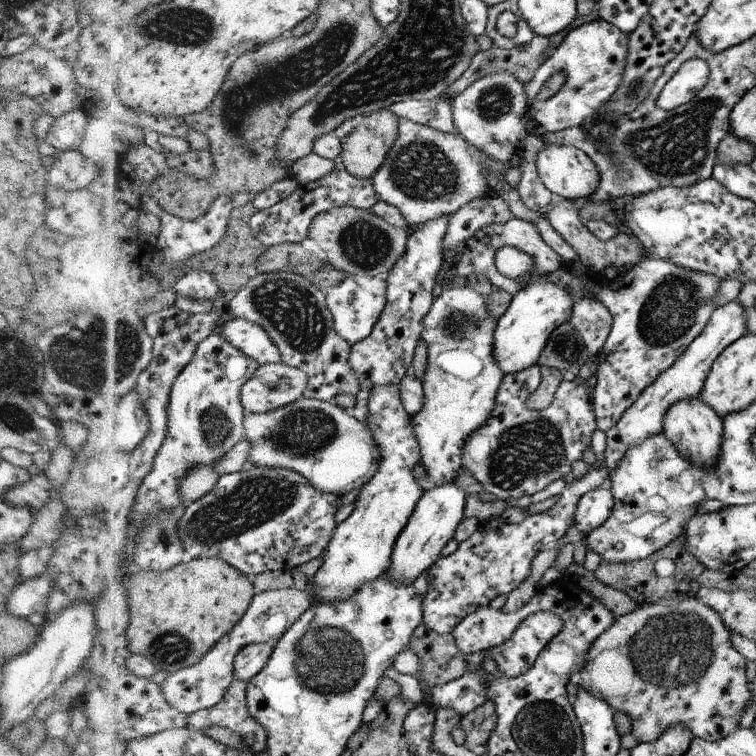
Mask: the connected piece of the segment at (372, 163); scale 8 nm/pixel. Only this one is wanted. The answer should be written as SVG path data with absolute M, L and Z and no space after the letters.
M389 108L359 117L354 132L344 140L344 152L341 158L345 168L356 178L366 178L371 181L389 156L389 150L393 148L398 132L400 132L400 119L398 115L392 114Z

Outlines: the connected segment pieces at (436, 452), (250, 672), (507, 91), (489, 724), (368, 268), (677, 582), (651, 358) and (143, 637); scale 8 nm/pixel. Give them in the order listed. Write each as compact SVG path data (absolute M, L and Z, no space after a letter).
M468 285L445 286L432 302L428 314L422 320L422 326L424 330L421 339L427 346L427 367L421 380L424 406L422 410L414 412L413 429L421 447L419 464L425 469L424 481L427 482L427 488L433 489L434 486L442 486L444 482L455 482L463 467L461 459L464 457L466 441L490 418L496 402L496 392L505 377L505 371L501 369L493 353L497 318L490 314L488 298L484 298Z
M273 643L250 644L236 656L236 678L252 682L269 665L276 647Z
M510 72L488 74L474 82L465 93L458 94L450 101L457 131L490 160L510 162L514 155L523 149L524 139L529 135L529 107L523 86Z
M487 699L476 710L461 716L459 726L466 734L464 746L472 751L483 748L496 725L495 706Z
M346 205L319 214L313 222L310 237L327 254L327 261L351 275L374 276L390 274L408 248L410 228L398 228L369 210Z
M684 535L674 538L672 542L660 550L653 552L649 557L614 564L614 562L601 562L593 576L605 586L611 586L628 594L638 604L654 604L667 598L684 598L696 596L700 586L698 576L704 572L703 564L694 558L684 544Z
M646 256L628 269L616 290L607 281L588 288L588 294L594 298L598 294L599 301L612 314L610 336L595 356L598 367L592 402L598 429L602 432L614 429L641 394L672 368L704 332L717 308L720 282L713 274L694 272L666 259Z
M222 557L201 559L188 558L172 570L147 571L137 569L126 580L130 588L130 610L133 624L130 625L130 648L134 654L146 656L170 674L196 666L249 612L257 597L253 578L232 566Z

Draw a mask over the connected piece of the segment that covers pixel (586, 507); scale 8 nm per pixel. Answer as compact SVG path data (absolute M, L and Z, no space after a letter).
M598 487L585 493L577 505L576 516L573 518L577 530L588 536L596 528L604 526L604 522L612 514L614 503L612 491L606 488Z

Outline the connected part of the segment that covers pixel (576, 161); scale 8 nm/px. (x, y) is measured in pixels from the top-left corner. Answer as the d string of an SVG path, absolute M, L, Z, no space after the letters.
M558 141L556 144L544 144L536 154L536 168L542 184L551 193L558 194L570 201L588 198L597 192L601 185L601 174L597 164L583 150L573 144Z

